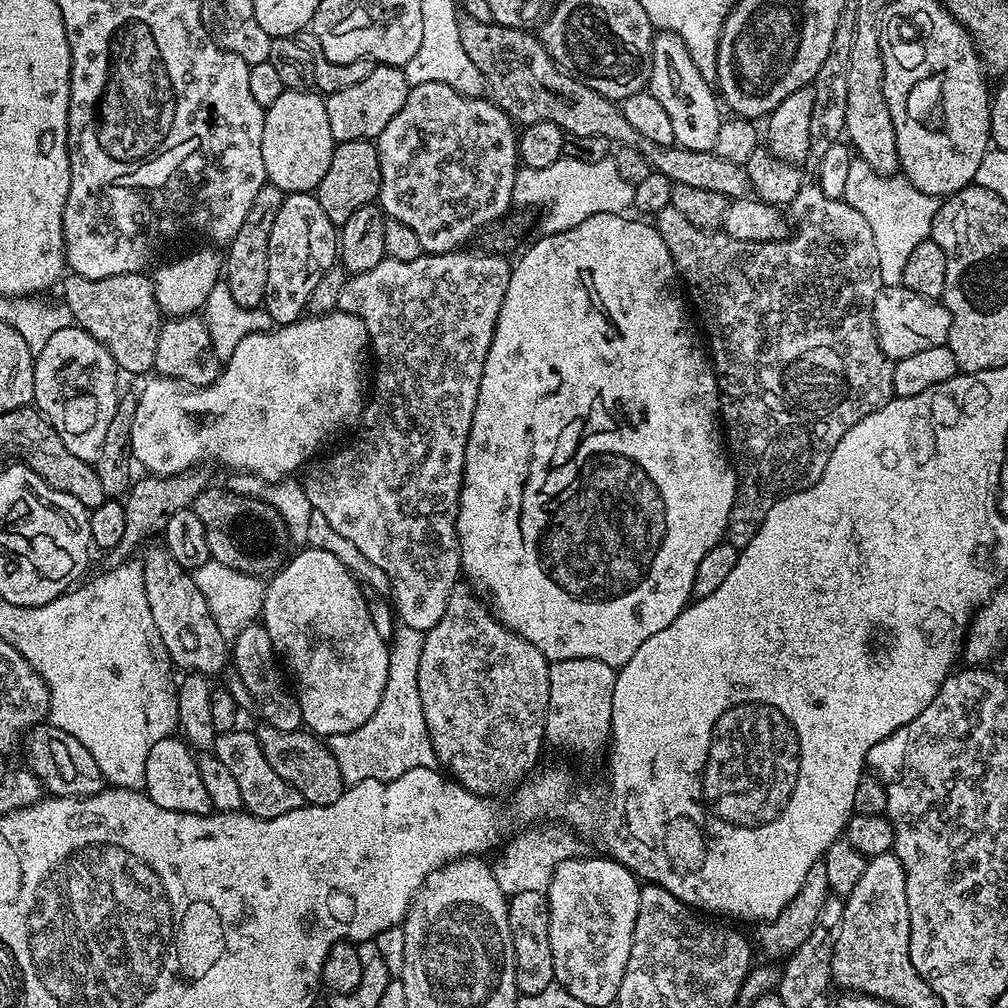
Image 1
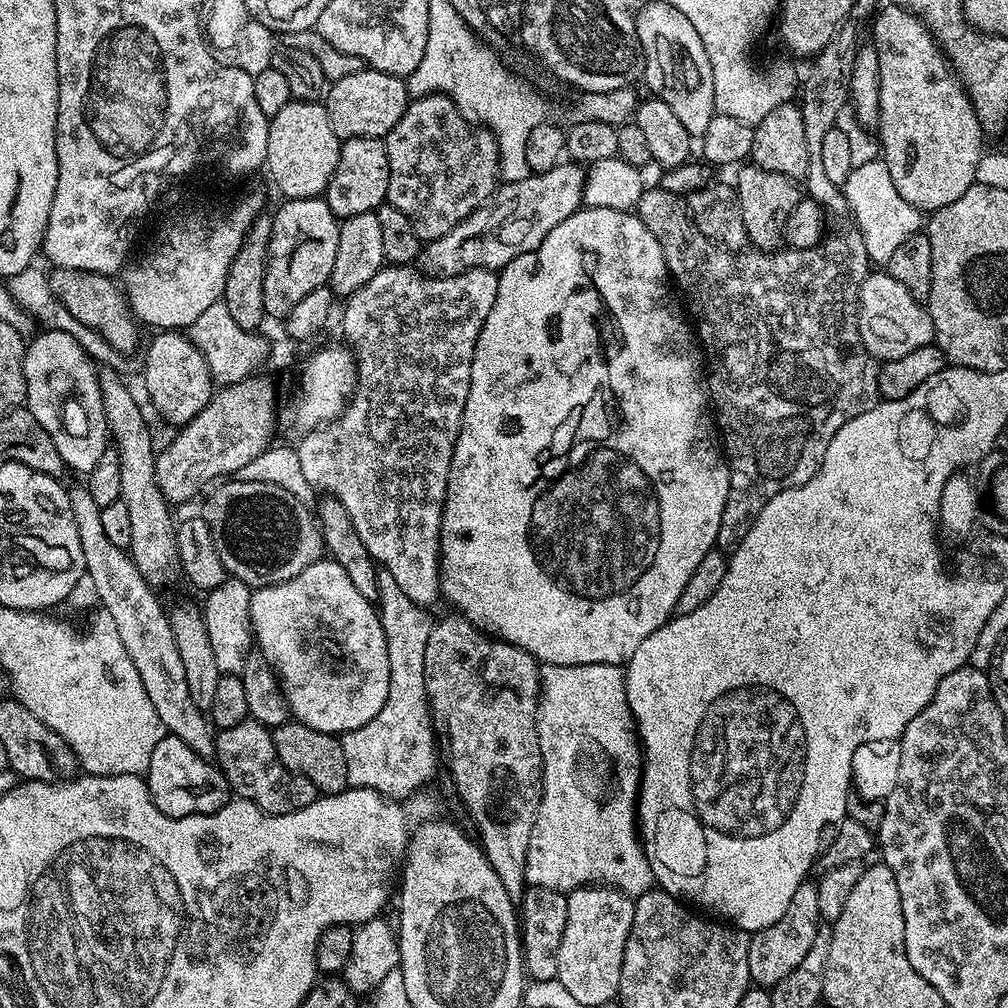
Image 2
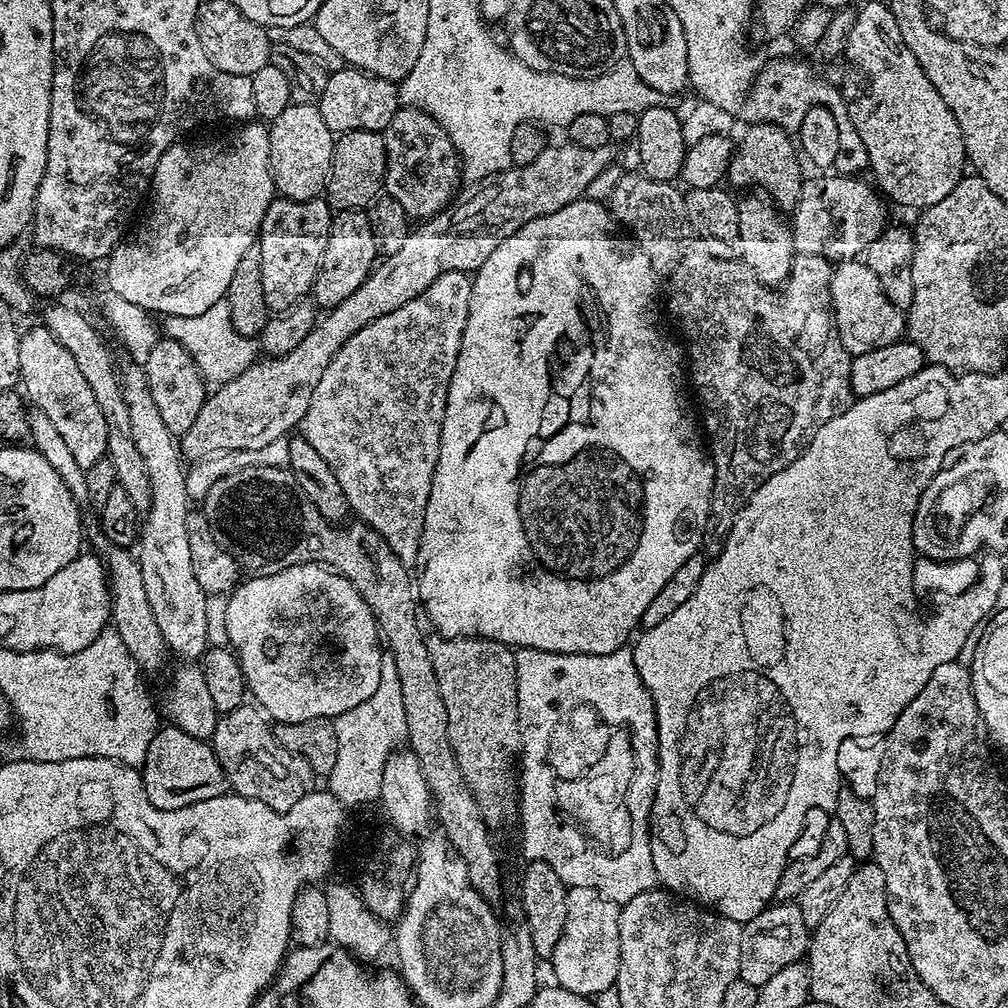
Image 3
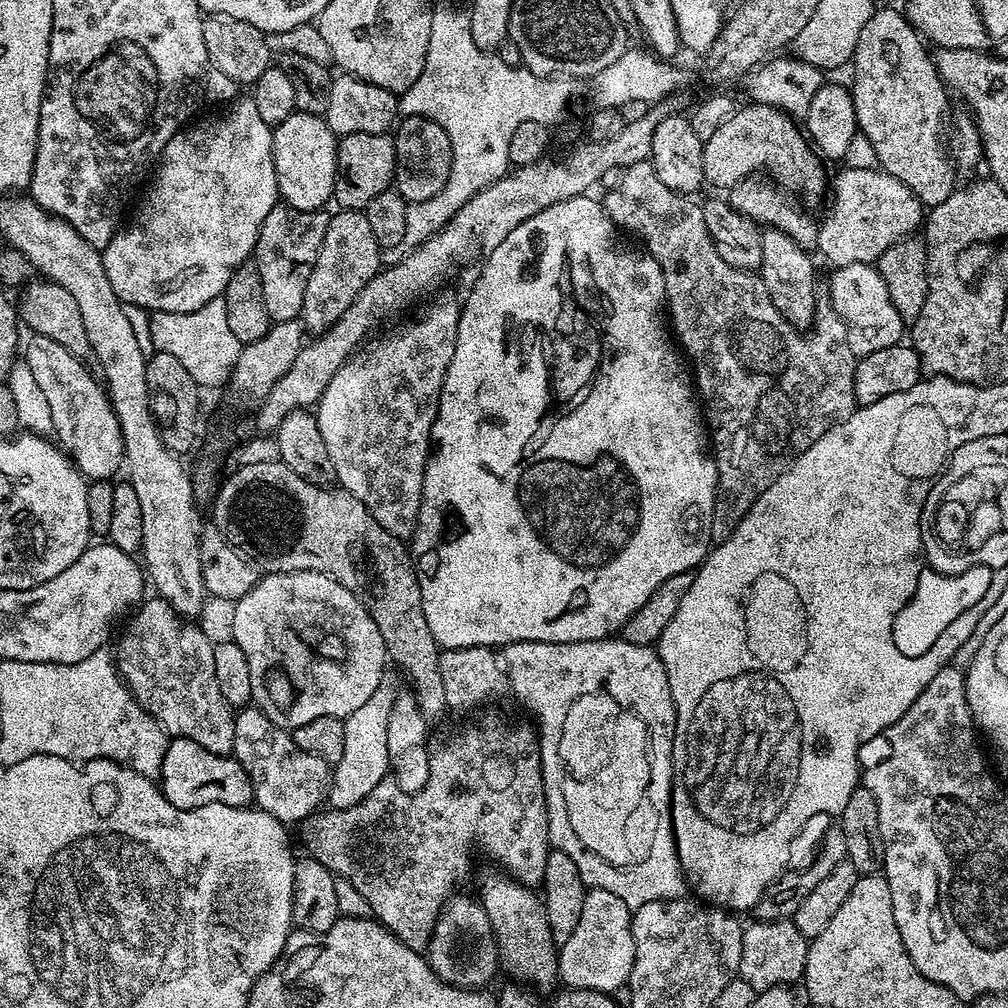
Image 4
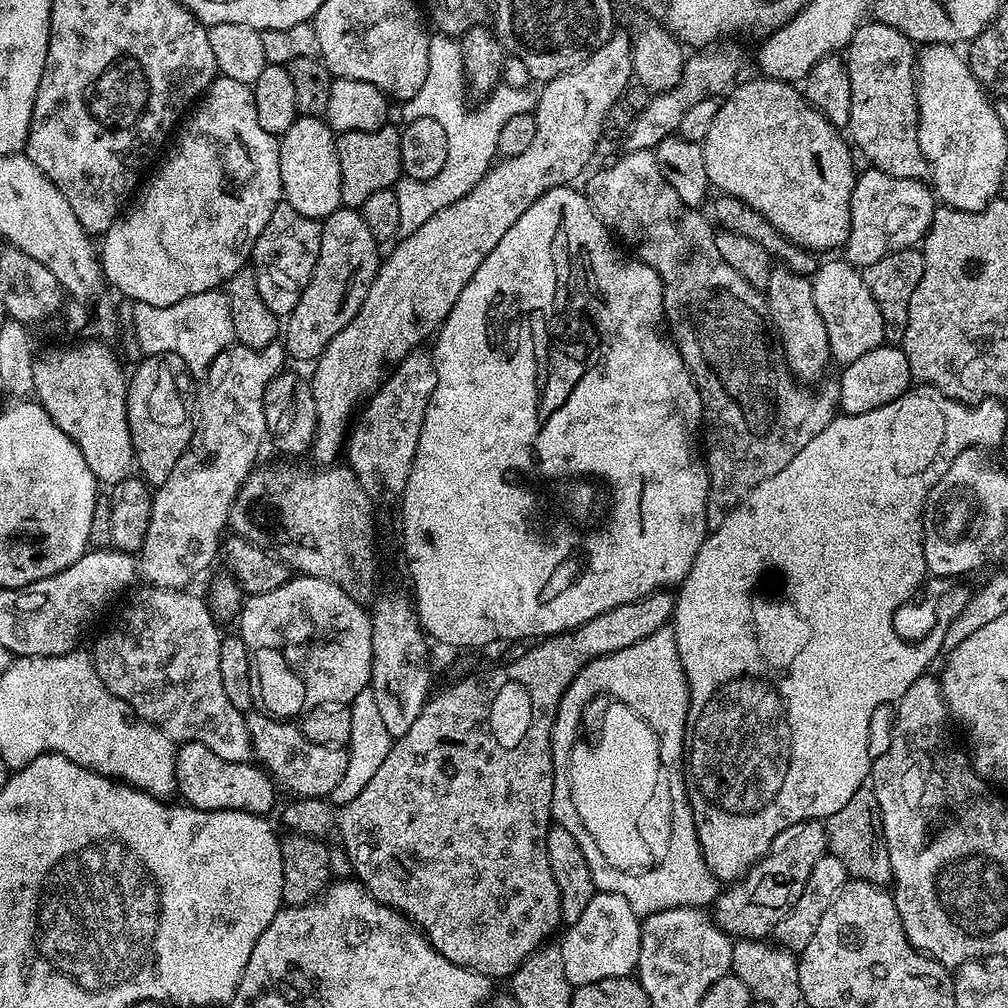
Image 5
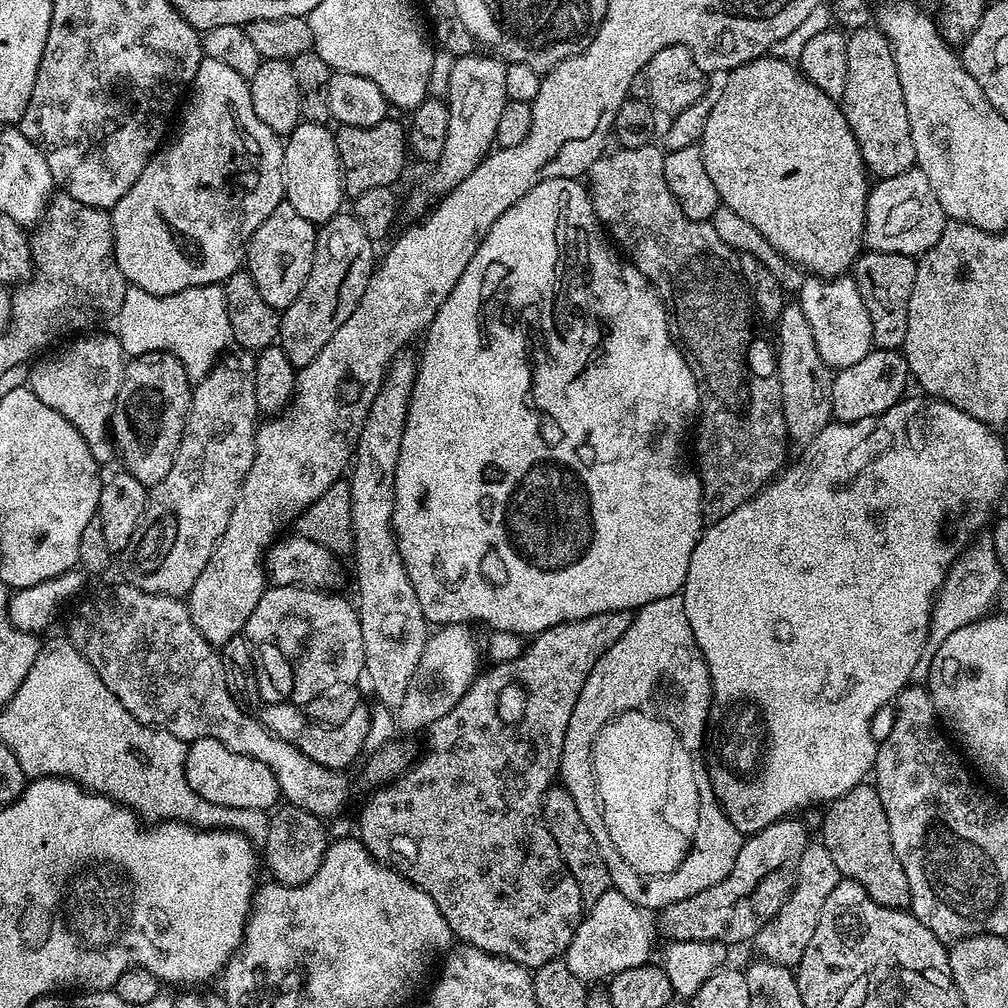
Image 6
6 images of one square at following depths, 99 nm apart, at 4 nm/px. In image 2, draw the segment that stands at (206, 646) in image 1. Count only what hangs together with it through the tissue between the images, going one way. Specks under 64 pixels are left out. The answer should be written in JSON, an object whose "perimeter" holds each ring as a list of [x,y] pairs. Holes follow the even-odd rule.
{"perimeter":[[[100,372],[100,389],[102,396],[100,402],[102,410],[106,414],[106,422],[114,447],[120,455],[120,473],[122,474],[122,490],[120,499],[126,502],[126,510],[130,510],[130,542],[127,551],[132,557],[132,561],[138,566],[138,570],[146,582],[155,590],[162,590],[172,580],[172,575],[177,575],[180,559],[176,549],[176,525],[177,521],[172,520],[173,509],[170,507],[167,498],[162,494],[162,490],[156,481],[156,454],[157,445],[152,445],[152,432],[144,425],[144,412],[136,405],[136,400],[132,397],[132,392],[120,381],[120,376],[116,372]]]}

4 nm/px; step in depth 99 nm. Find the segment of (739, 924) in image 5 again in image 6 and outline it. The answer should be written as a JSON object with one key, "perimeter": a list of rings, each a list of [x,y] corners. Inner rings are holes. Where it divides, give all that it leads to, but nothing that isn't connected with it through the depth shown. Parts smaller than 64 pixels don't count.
{"perimeter":[[[785,818],[775,820],[770,826],[766,826],[761,832],[751,833],[741,843],[736,851],[736,861],[726,878],[710,890],[702,890],[702,894],[694,894],[694,898],[682,898],[682,902],[674,902],[670,906],[659,909],[656,924],[665,937],[665,941],[681,940],[682,942],[710,942],[716,940],[719,944],[735,946],[755,941],[758,930],[766,926],[778,914],[778,910],[786,902],[786,898],[792,893],[792,887],[796,884],[796,871],[802,854],[810,843],[808,832],[800,818]]]}

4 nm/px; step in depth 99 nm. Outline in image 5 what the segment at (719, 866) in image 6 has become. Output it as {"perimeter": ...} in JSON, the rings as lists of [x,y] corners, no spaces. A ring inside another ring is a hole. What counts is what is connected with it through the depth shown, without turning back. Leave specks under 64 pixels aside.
{"perimeter":[[[688,824],[676,828],[676,836],[672,836],[672,852],[668,852],[668,860],[664,860],[656,872],[644,876],[634,873],[633,880],[626,882],[630,884],[630,892],[634,892],[634,896],[630,896],[630,910],[641,918],[658,914],[658,910],[704,908],[711,905],[718,894],[717,881],[700,853],[696,828],[688,828]]]}

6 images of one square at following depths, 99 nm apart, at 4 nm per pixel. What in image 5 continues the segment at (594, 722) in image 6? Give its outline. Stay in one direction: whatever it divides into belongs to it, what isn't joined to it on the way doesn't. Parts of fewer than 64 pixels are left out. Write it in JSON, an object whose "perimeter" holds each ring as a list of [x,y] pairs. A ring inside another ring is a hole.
{"perimeter":[[[660,629],[642,638],[642,642],[611,652],[609,656],[598,656],[573,678],[560,699],[552,727],[560,728],[560,744],[565,744],[569,750],[581,735],[580,715],[595,696],[608,696],[604,698],[633,708],[654,729],[656,737],[662,741],[662,748],[672,748],[672,760],[676,760],[676,756],[685,759],[685,749],[676,752],[676,744],[686,744],[690,732],[690,693],[676,635],[671,629]]]}

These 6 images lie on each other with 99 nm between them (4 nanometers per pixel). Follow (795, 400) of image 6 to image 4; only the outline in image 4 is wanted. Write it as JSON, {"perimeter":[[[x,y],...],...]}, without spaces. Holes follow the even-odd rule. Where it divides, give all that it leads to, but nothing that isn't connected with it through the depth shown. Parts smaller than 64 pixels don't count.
{"perimeter":[[[763,229],[760,233],[762,262],[758,275],[763,280],[776,309],[786,322],[799,330],[811,329],[816,316],[816,272],[812,269],[813,257],[803,252],[792,238],[786,238],[780,230]]]}

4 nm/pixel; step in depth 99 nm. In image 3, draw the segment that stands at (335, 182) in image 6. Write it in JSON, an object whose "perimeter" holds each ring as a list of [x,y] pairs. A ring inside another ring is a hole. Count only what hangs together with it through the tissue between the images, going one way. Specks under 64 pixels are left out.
{"perimeter":[[[293,103],[277,120],[271,121],[268,137],[272,147],[272,177],[277,193],[286,200],[315,200],[325,191],[332,174],[334,134],[322,122],[319,107]]]}

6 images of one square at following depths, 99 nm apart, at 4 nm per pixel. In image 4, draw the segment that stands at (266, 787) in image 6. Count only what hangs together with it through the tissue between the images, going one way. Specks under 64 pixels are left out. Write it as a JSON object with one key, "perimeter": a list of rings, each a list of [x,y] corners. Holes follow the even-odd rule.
{"perimeter":[[[173,739],[160,768],[159,779],[164,797],[176,808],[201,808],[211,804],[225,804],[231,808],[251,805],[254,800],[252,779],[231,755],[219,756],[193,740]]]}

